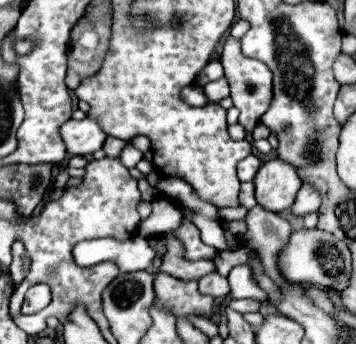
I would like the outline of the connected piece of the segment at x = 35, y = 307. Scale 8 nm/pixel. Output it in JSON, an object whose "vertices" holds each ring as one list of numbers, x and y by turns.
{"vertices":[[34,284,28,288,22,304,22,314,34,314,50,304,50,288,46,284]]}

